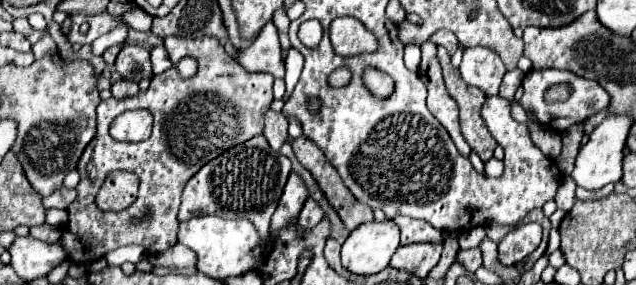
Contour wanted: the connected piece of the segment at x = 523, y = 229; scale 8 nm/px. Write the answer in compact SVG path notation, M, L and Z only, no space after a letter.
M536 222L515 227L499 245L499 261L503 265L515 265L533 253L541 243L541 225Z

